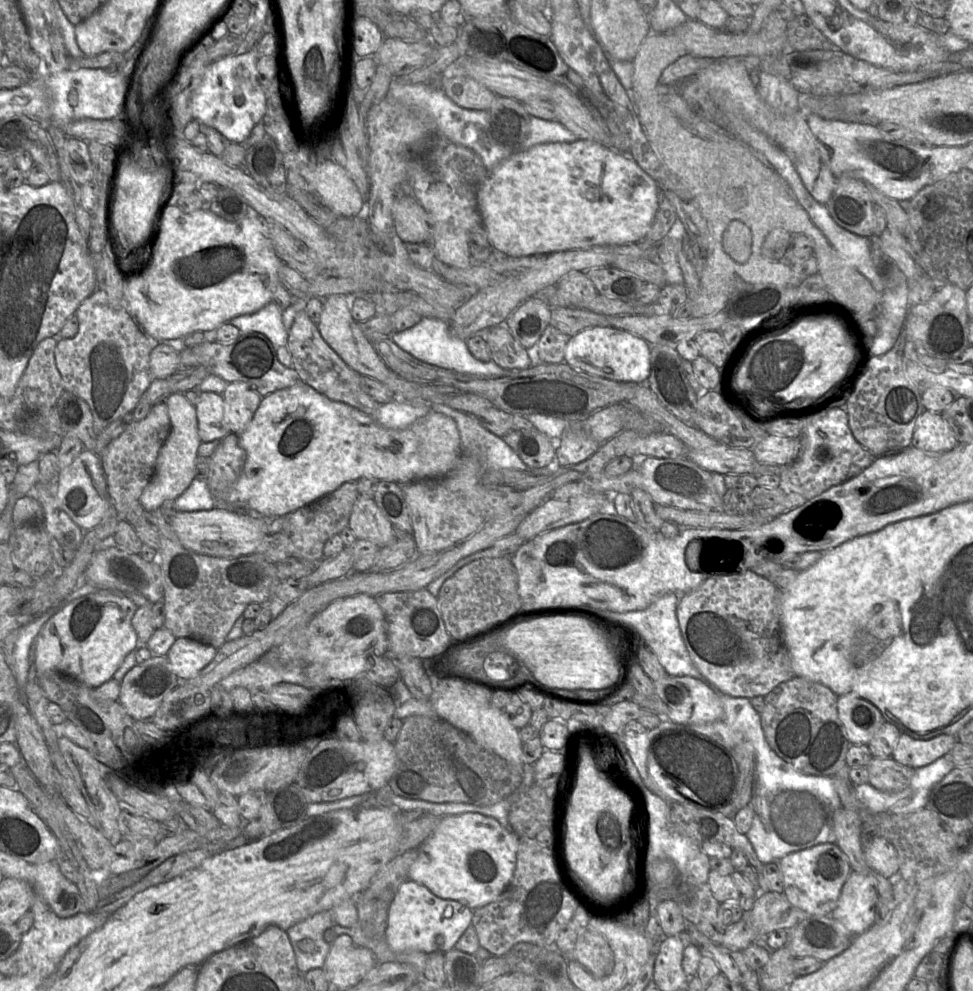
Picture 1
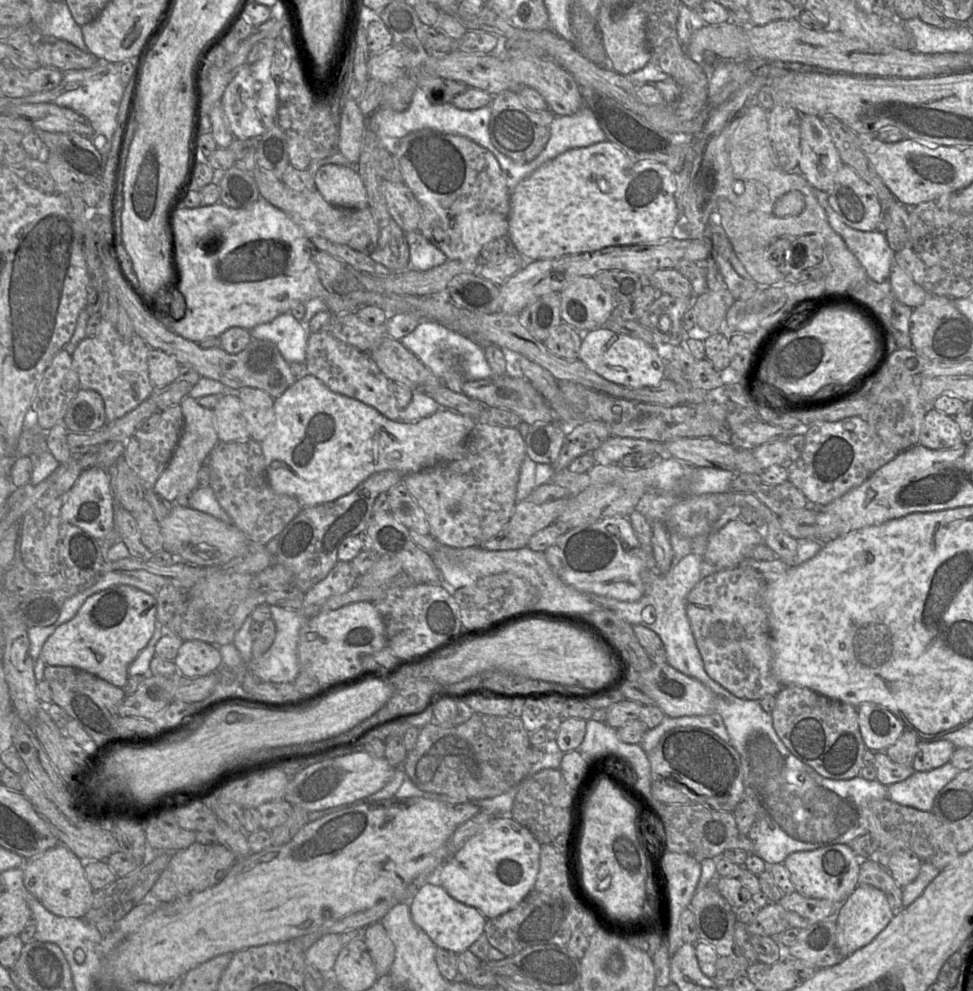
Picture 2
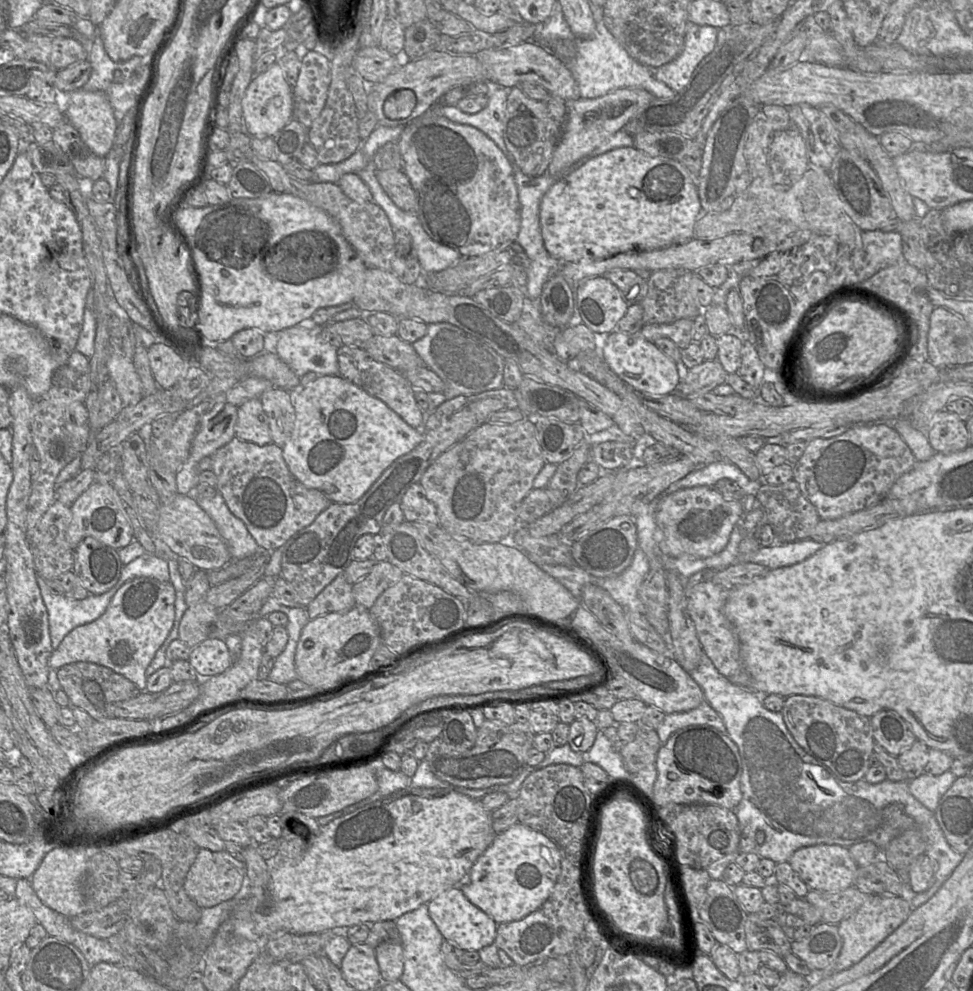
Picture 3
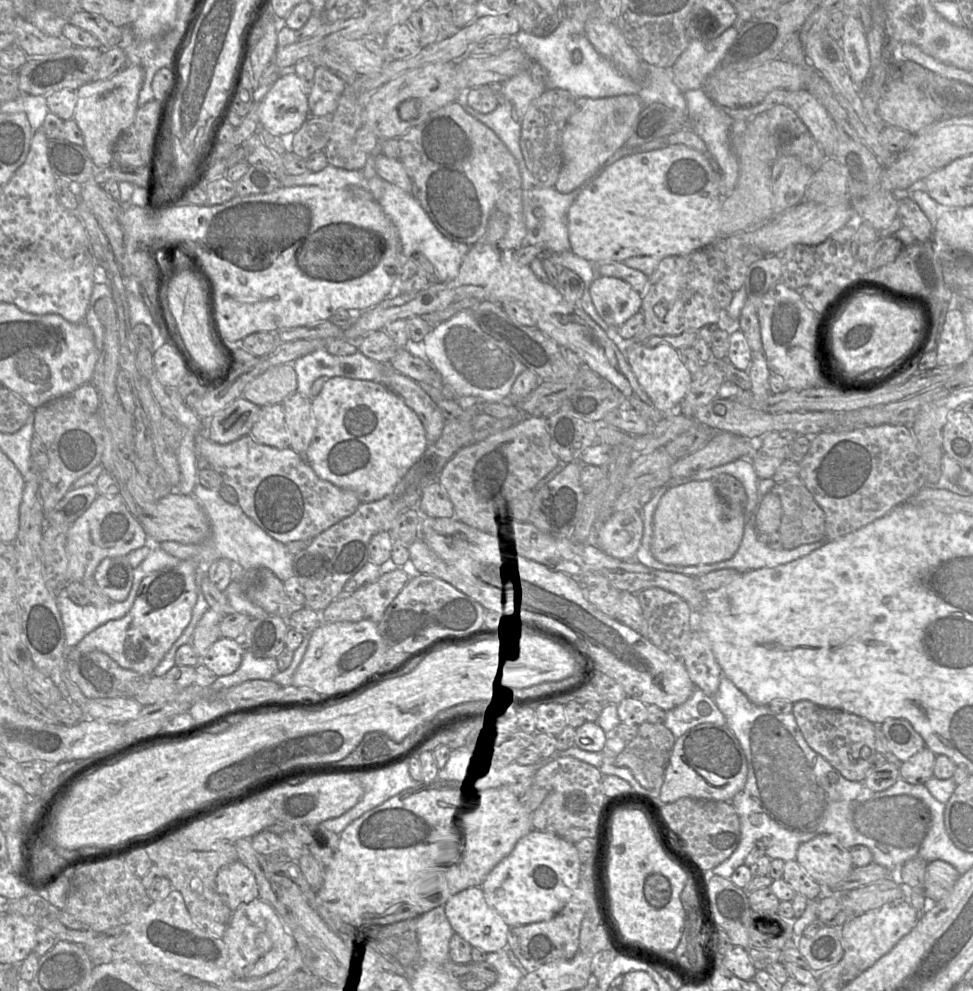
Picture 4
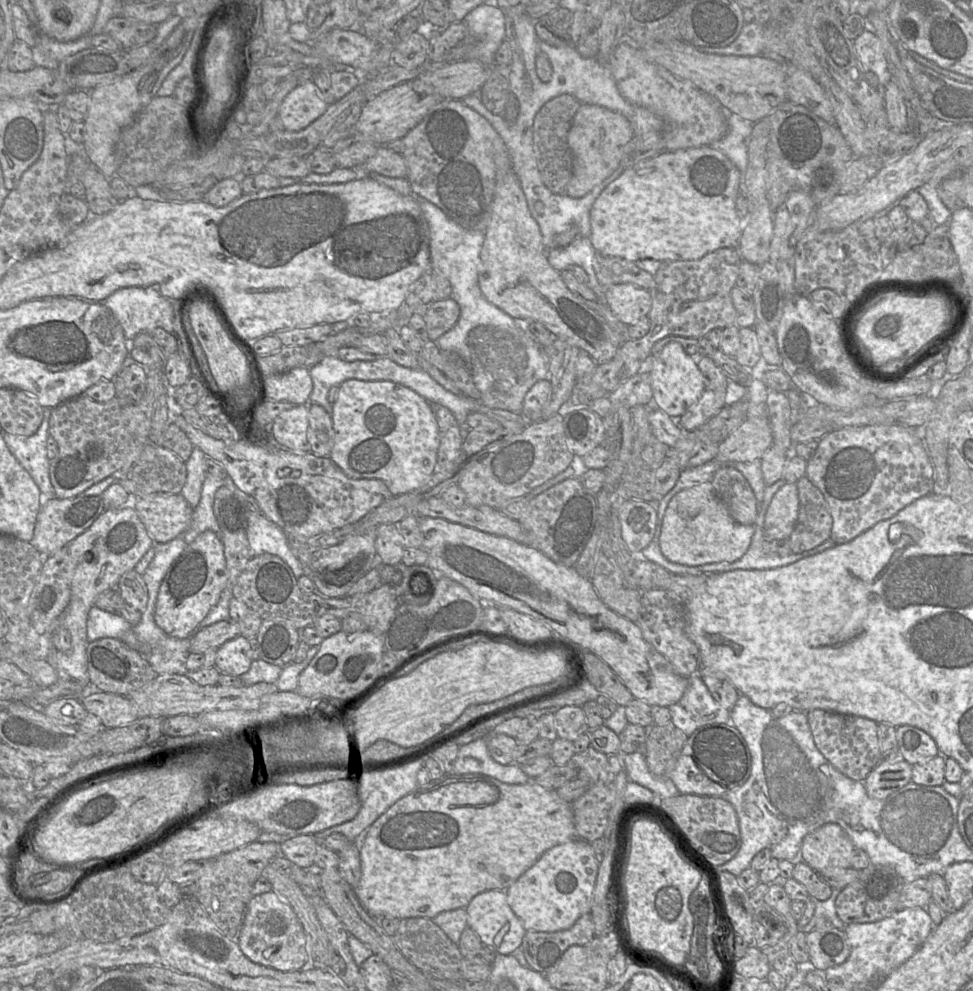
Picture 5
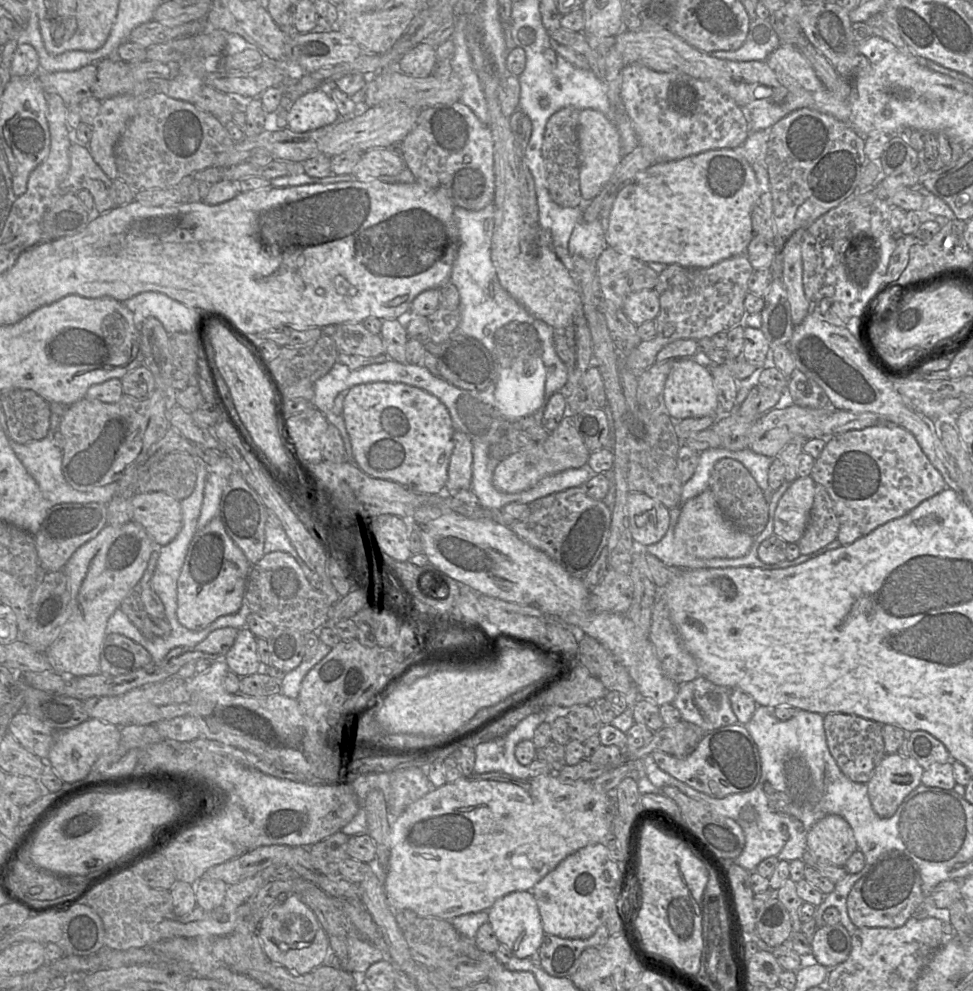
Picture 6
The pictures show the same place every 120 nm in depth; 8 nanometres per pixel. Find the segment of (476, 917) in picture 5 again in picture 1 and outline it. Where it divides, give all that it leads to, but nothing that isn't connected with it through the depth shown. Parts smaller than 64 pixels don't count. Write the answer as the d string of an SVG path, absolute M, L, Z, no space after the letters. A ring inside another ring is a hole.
M412 881L403 882L388 908L384 938L396 953L421 951L446 953L455 947L464 931L471 925L473 910L459 901L443 899L426 886Z

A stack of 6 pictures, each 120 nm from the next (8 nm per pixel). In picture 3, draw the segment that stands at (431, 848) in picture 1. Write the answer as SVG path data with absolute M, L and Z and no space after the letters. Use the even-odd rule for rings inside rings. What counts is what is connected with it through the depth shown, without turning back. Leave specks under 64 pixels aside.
M516 823L501 833L497 833L491 845L484 851L484 853L477 859L477 861L472 866L469 874L464 880L464 885L459 886L464 893L464 895L477 907L483 910L486 914L488 914L495 922L498 924L512 922L520 920L530 913L536 911L538 908L542 906L542 904L549 898L551 895L556 882L561 874L561 862L562 862L562 848L556 844L549 837L544 835L543 833L534 830L528 826L525 826L520 823Z

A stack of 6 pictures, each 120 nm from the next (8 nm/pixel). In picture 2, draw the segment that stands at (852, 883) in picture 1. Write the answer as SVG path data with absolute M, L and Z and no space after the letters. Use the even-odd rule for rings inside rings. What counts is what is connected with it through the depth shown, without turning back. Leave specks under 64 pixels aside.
M859 884L840 904L834 916L837 940L843 957L869 944L889 924L894 914L895 911L883 891L873 886Z

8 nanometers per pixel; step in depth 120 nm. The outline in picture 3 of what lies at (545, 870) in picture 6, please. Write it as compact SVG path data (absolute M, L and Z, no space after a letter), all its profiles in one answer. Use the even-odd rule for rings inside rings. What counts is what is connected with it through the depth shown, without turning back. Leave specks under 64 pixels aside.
M412 786L367 804L321 827L319 835L300 859L281 857L278 852L274 858L267 861L269 863L270 879L267 893L264 895L264 901L258 901L254 896L249 895L249 880L245 872L242 889L234 898L239 900L239 904L227 922L227 930L235 936L247 940L263 941L273 935L280 935L283 932L297 935L318 934L337 927L349 928L359 923L373 924L380 921L396 921L403 914L429 903L443 891L464 885L464 880L472 866L491 845L497 835L493 829L491 812L484 809L479 800L473 800L456 790L439 790L437 788Z

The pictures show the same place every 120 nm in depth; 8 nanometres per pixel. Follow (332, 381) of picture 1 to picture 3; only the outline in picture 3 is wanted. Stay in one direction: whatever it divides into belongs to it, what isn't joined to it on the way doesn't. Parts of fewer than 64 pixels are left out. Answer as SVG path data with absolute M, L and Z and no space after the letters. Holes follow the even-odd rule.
M342 345L337 349L338 376L357 385L368 394L383 401L390 409L397 413L407 424L422 429L426 413L417 405L415 388L405 378L403 373L373 360L362 348Z

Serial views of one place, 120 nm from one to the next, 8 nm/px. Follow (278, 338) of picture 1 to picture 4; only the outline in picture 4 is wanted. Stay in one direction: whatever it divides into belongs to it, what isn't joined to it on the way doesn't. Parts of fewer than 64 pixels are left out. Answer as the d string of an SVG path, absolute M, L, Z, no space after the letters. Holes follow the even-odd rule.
M319 349L315 352L312 352L308 355L305 355L297 360L295 360L293 363L287 363L292 364L296 374L297 374L297 391L299 394L301 394L303 397L310 398L311 399L311 387L315 380L317 380L320 377L326 377L326 378L334 378L334 377L342 377L342 378L348 378L348 379L356 379L356 380L364 380L364 381L374 381L377 383L383 383L384 382L384 371L389 364L387 363L380 363L377 361L374 361L366 356L364 356L362 353L357 352L352 355L344 355L344 356L336 356L330 354L326 349Z

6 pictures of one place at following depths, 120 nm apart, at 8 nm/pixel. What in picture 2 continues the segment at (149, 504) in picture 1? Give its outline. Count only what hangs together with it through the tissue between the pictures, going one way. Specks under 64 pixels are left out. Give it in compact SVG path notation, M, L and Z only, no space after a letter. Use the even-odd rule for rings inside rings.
M189 395L180 402L179 406L184 417L183 431L167 467L153 487L155 493L168 501L173 501L180 495L192 493L198 487L198 471L204 459L219 443L212 409L200 406L197 400Z

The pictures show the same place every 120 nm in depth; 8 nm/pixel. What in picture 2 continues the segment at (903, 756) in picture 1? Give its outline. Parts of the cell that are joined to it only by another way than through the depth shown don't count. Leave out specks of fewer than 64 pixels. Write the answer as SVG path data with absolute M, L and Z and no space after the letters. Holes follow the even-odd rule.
M948 740L918 742L912 768L914 771L929 771L950 761L955 746Z

